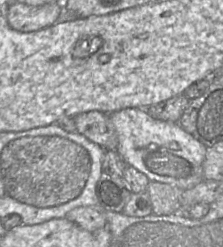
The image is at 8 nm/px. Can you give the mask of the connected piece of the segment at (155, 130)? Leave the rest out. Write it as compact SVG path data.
M125 108L108 114L117 134L115 151L127 166L132 166L150 181L167 183L187 190L203 178L202 165L207 147L178 123L151 117L145 108Z

